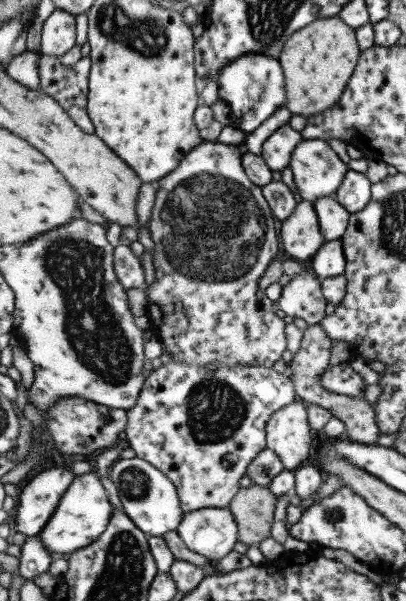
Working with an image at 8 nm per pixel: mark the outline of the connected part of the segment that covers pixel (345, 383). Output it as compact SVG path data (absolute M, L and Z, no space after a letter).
M350 360L328 365L321 383L326 391L364 398L364 379L351 367Z

